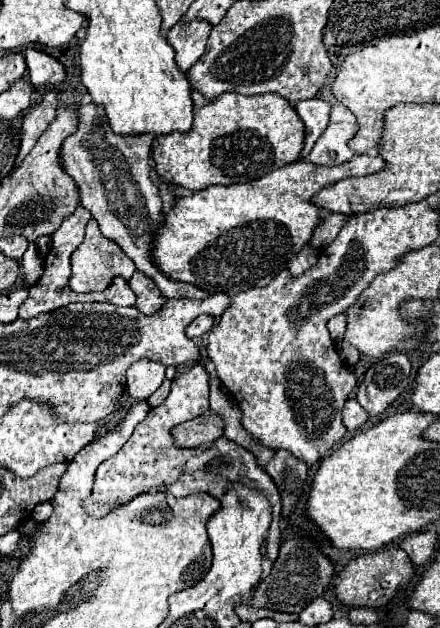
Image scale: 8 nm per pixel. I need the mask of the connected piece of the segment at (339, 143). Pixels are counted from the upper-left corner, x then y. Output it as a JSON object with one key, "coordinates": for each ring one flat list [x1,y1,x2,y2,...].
{"coordinates":[[335,104,327,130,309,152,309,162,335,166,353,158,355,152,349,148,349,140,355,136,355,130,359,130,355,114,351,114,351,110,347,110,343,104]]}

